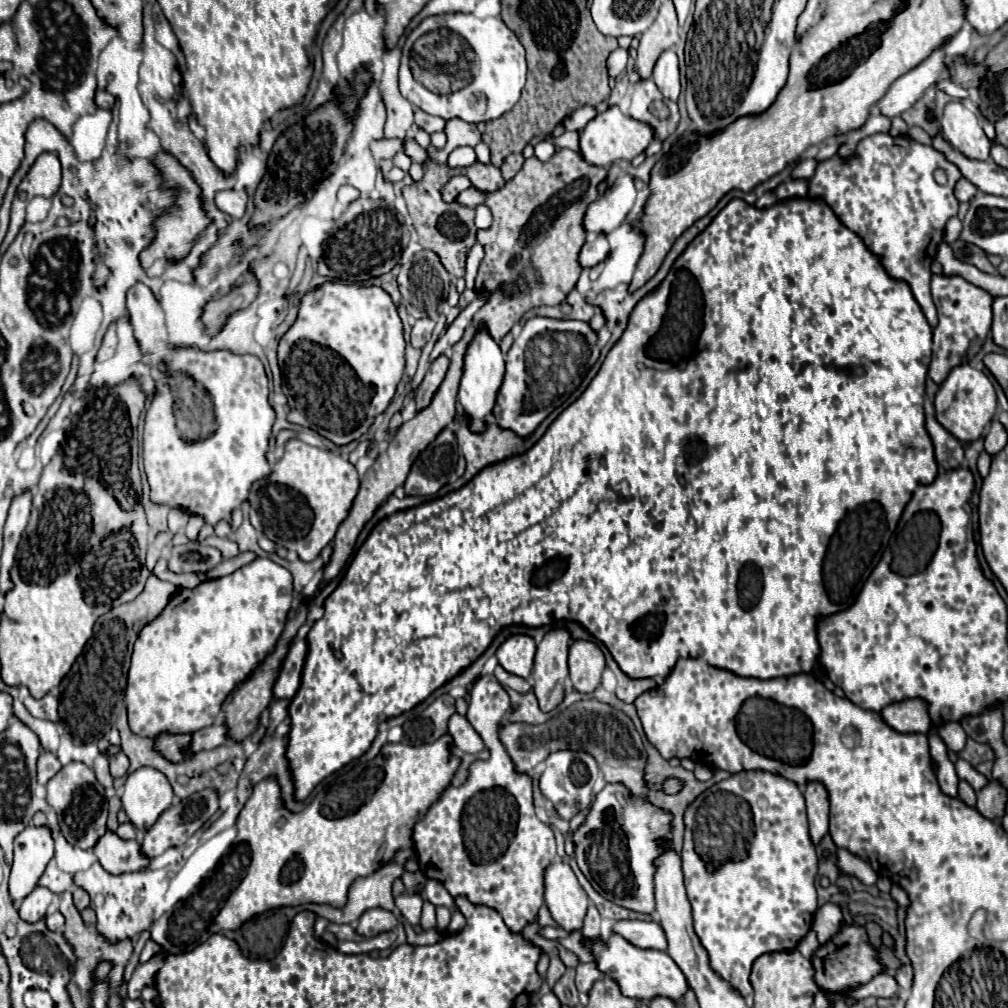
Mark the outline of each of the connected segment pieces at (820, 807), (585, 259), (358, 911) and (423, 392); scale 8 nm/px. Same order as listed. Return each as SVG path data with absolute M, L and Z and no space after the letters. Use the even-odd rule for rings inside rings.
M820 781L806 783L804 789L808 821L810 821L810 837L818 843L828 833L828 791Z
M602 233L586 235L586 243L582 245L582 251L580 251L580 265L584 269L598 265L600 261L606 259L608 249L610 249L608 241L606 241L606 237Z
M388 863L380 867L370 877L360 877L354 881L348 893L348 903L342 909L334 909L330 905L308 905L308 911L316 913L318 917L328 919L330 923L356 923L358 917L372 907L382 907L386 911L395 911L394 897L392 897L392 883L394 879L402 877L404 865L402 863Z
M440 355L436 361L432 361L428 373L424 375L424 379L422 379L422 383L420 383L418 391L416 391L416 407L418 407L418 411L424 409L432 401L436 389L440 387L442 379L444 379L444 375L448 371L448 363L450 361L448 361L446 355Z

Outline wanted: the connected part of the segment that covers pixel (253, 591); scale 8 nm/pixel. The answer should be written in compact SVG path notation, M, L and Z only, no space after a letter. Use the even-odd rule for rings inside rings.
M256 557L252 563L236 569L232 575L218 577L212 581L202 581L194 589L178 587L174 591L174 595L170 597L168 605L164 607L164 611L156 619L152 619L148 625L144 625L144 629L138 633L138 639L134 643L132 661L130 661L130 669L128 669L128 687L126 687L126 707L128 707L130 729L140 737L158 737L164 733L194 733L202 727L212 725L212 721L218 715L220 703L224 703L228 693L240 681L244 681L244 677L248 677L248 673L252 673L252 669L256 669L256 665L260 665L260 661L264 661L264 657L268 657L268 653L272 653L272 649L276 649L276 641L280 639L280 633L284 631L284 621L288 617L290 607L292 607L292 575L288 573L288 569L284 569L282 565L274 563L268 557Z

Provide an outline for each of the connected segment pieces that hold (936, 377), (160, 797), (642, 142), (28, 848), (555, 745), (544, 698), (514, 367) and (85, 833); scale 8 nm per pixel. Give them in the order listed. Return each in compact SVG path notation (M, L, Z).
M932 277L932 297L938 309L938 327L932 331L932 361L928 369L928 377L940 385L948 373L962 363L968 363L980 349L984 339L988 337L992 325L992 295L984 289L964 281L962 277Z
M136 769L124 781L122 805L128 821L134 823L140 831L152 827L160 813L172 805L172 799L172 787L164 773L160 773L158 769Z
M608 107L604 113L598 113L580 133L580 151L588 163L598 167L608 167L620 159L632 161L648 147L652 139L654 139L654 129L650 125L644 125L642 121L624 115L618 107Z
M26 827L14 841L14 863L10 873L10 897L24 899L32 893L54 853L48 827Z
M594 697L572 703L568 709L560 711L556 717L540 725L526 725L526 723L500 725L500 741L506 747L510 759L514 761L518 773L534 769L540 761L544 761L554 751L584 749L586 753L592 753L604 777L612 777L614 783L624 783L632 791L632 795L640 795L648 791L644 781L648 755L644 751L642 737L636 731L632 719L626 713Z
M550 629L538 645L532 679L542 711L552 711L564 697L570 641L568 629Z
M536 316L529 319L522 327L521 332L514 341L512 349L508 351L506 355L506 377L504 377L504 383L502 383L502 389L498 393L498 399L496 399L496 407L494 407L494 417L498 421L498 425L502 429L510 429L520 437L528 437L544 420L544 409L540 411L532 411L532 413L526 413L526 397L528 397L528 385L526 385L526 365L524 365L524 352L527 344L535 336L544 333L544 317Z
M68 763L46 783L46 801L58 813L58 823L64 837L82 849L92 849L94 843L106 833L108 801L104 787L98 783L94 771L84 763Z

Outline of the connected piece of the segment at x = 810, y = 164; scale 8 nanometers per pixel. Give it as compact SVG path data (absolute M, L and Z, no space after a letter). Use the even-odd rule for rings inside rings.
M806 159L806 161L802 161L796 169L794 169L794 173L792 173L792 177L800 177L800 179L810 179L812 175L814 175L814 171L816 171L816 167L818 167L818 163L820 161L816 161L816 159Z

